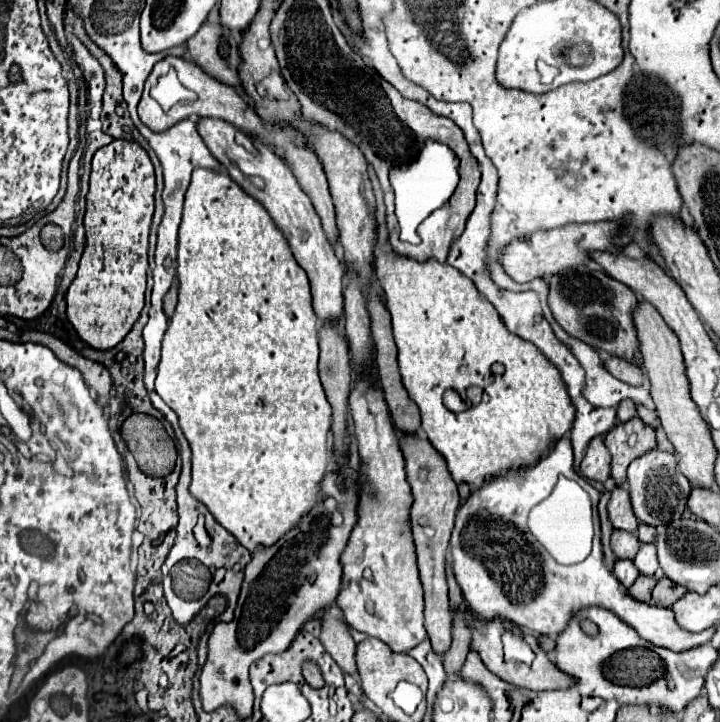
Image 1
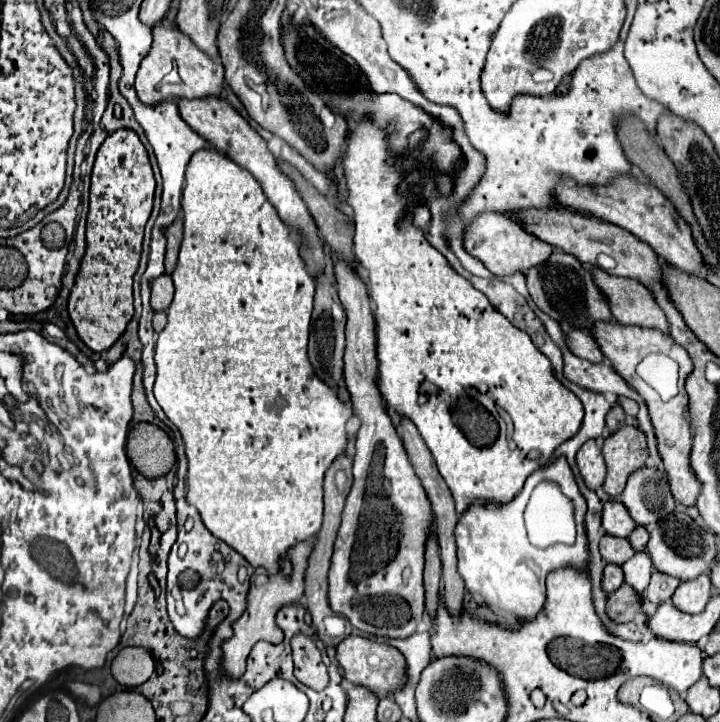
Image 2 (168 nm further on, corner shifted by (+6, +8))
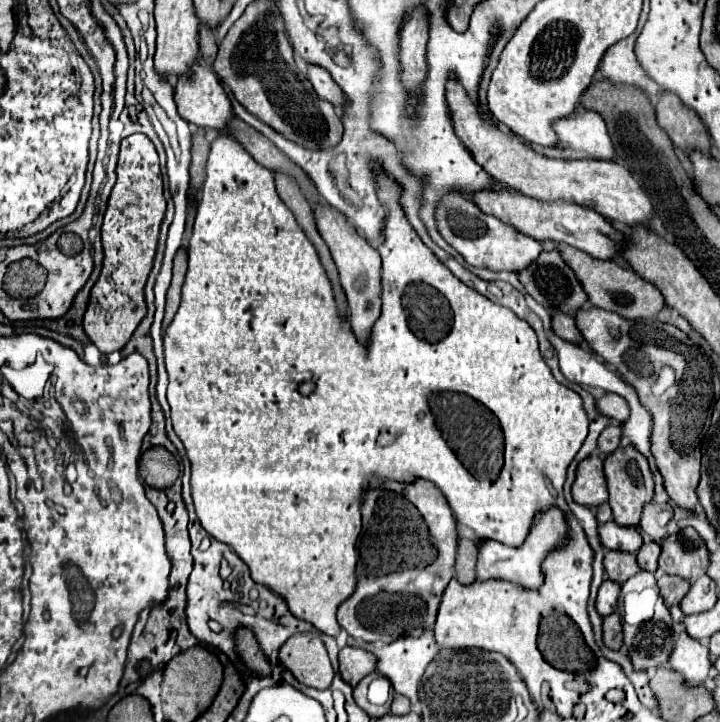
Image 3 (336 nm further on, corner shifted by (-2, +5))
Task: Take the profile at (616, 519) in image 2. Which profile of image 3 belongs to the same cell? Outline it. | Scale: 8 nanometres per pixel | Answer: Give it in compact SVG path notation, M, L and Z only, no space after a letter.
M612 520L598 526L598 536L606 550L620 550L620 552L636 554L638 548L642 546L642 538L638 530L620 530L620 526L616 526L616 522Z

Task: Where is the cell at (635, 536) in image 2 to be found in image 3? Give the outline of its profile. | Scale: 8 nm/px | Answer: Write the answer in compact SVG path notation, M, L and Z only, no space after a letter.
M644 542L642 548L636 554L640 570L656 572L656 568L658 568L658 556L660 556L660 546L656 542Z

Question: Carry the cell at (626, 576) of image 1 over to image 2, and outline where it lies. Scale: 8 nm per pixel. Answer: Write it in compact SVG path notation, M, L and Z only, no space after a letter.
M608 563L604 567L604 591L606 593L612 593L616 591L620 585L624 583L624 571L620 565L616 563Z

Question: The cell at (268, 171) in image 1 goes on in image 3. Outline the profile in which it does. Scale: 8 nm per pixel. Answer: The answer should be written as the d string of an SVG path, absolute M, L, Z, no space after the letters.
M202 62L192 64L192 74L178 76L178 82L174 86L174 100L176 100L178 114L192 126L228 132L228 130L224 130L224 122L228 122L228 118L234 118L230 100L222 88L222 84L218 82L216 74L210 68L206 68Z

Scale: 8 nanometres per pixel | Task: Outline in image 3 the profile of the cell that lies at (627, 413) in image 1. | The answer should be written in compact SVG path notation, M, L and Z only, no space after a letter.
M608 426L598 438L598 448L604 456L610 456L618 446L620 446L620 426Z

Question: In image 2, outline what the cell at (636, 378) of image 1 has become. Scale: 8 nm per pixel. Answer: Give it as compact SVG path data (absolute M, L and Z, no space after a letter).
M572 329L570 333L566 333L566 339L568 339L570 351L574 355L578 355L580 359L586 359L590 363L602 363L604 361L604 353L592 335L578 331L578 329Z

